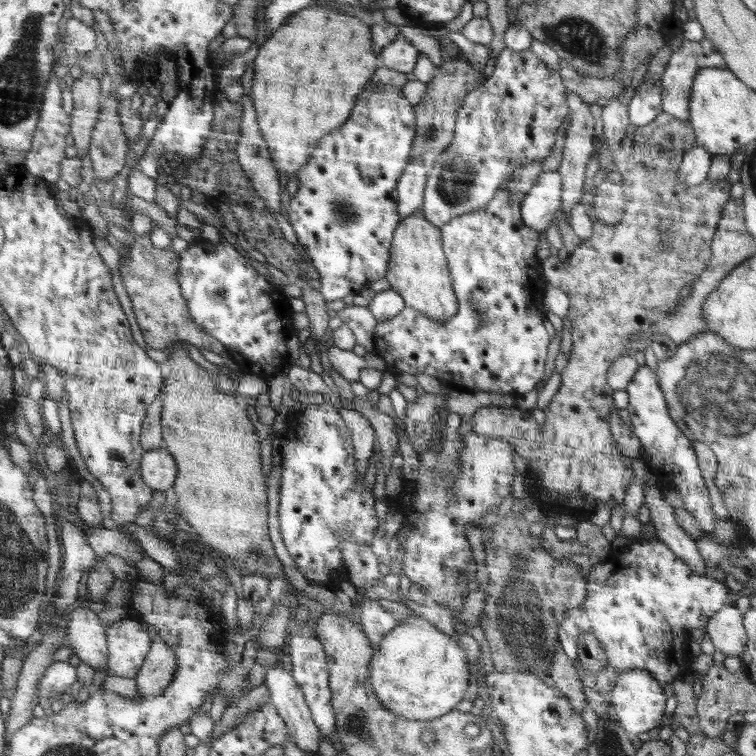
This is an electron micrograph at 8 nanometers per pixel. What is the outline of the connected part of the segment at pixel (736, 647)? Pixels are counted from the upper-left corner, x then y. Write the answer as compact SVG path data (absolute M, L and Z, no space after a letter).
M730 601L712 615L704 629L715 650L720 650L726 657L738 657L747 648L749 637L742 624L742 612Z

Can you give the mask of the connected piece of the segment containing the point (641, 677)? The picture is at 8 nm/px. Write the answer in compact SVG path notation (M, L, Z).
M630 670L618 675L616 686L608 694L611 712L620 722L622 728L627 729L633 736L646 737L657 732L656 726L662 720L666 698L658 682L645 670Z

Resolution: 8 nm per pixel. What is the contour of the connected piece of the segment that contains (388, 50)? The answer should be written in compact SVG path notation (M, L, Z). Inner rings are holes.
M398 36L379 53L380 66L400 72L411 73L421 52L404 36Z

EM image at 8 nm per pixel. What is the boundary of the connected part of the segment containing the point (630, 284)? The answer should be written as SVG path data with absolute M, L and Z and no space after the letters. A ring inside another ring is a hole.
M662 111L652 122L650 122L650 124L640 127L629 124L628 130L626 130L626 134L622 139L622 142L620 142L620 148L618 148L618 150L610 152L603 149L600 151L598 156L600 168L596 174L594 174L594 188L592 188L592 192L597 192L598 186L605 181L608 172L620 172L622 175L621 185L625 196L625 209L623 218L614 226L604 225L601 222L593 223L592 237L580 243L578 248L571 252L566 263L562 263L560 257L555 257L554 255L550 255L550 257L542 260L541 267L543 268L544 276L547 278L548 283L566 292L569 298L567 318L570 320L572 326L572 332L570 332L570 334L572 334L572 352L568 358L568 365L562 371L560 387L550 400L550 403L543 410L546 415L544 426L540 428L540 424L537 424L536 420L530 414L530 411L522 412L516 406L496 407L490 405L489 407L479 408L471 417L471 432L507 441L508 444L514 448L514 452L526 460L528 463L528 470L530 469L531 471L531 473L527 473L526 475L528 480L538 481L539 478L537 478L537 474L540 472L539 476L541 477L541 481L538 483L539 493L538 495L535 494L535 497L538 502L537 504L539 504L543 510L549 507L554 512L571 514L574 515L574 518L579 518L580 521L588 521L590 516L598 510L600 505L605 504L605 506L614 506L616 504L622 504L624 498L627 496L627 489L632 482L635 482L631 460L628 457L623 457L623 454L618 450L616 439L612 437L611 434L611 413L616 411L614 400L612 399L612 394L615 389L607 384L607 372L614 366L616 359L620 358L622 355L629 354L628 345L632 343L632 335L640 334L640 332L644 330L644 327L648 328L652 326L652 323L659 322L659 320L666 317L666 315L672 314L672 310L674 310L676 304L678 304L678 294L680 294L682 286L692 286L696 284L696 280L700 278L700 274L702 274L704 270L707 270L708 263L711 262L711 242L716 229L719 226L719 221L722 219L723 207L730 202L730 182L728 182L728 178L726 178L726 186L720 186L720 184L722 184L720 180L712 181L706 179L702 184L690 186L690 188L684 188L684 184L680 184L679 170L680 166L683 164L684 154L687 154L693 146L697 145L698 136L695 129L691 127L688 121L676 119L671 114ZM543 489L545 489L548 494L547 502L543 502L540 499L540 493Z

